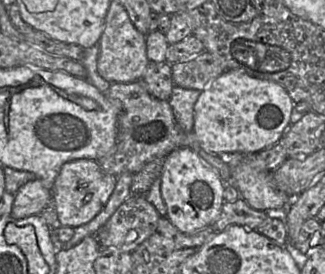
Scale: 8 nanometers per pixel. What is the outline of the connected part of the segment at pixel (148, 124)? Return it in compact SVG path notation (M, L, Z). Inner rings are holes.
M141 81L112 83L103 94L119 108L116 144L105 156L97 160L105 172L116 177L122 174L134 175L147 164L164 160L178 148L190 148L216 171L225 184L231 184L231 166L223 161L221 156L206 152L192 132L183 131L175 120L169 101L151 96Z

